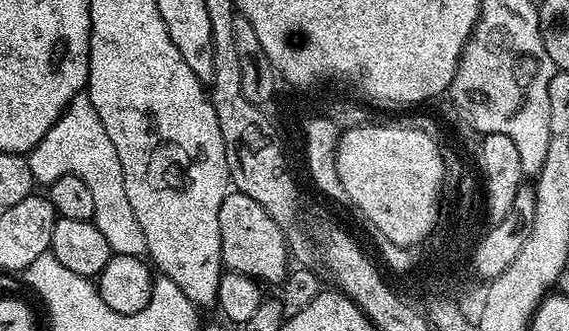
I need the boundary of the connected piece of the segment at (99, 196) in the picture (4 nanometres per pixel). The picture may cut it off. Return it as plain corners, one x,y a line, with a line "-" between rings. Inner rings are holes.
79,95
70,101
69,107
62,112
48,135
44,135
38,146
30,150
28,160
32,175
39,186
49,186
52,173
54,177
76,175
84,179
88,191
92,191
92,200
96,207
93,223
100,227
104,239
108,239
111,254
142,257
146,253
144,230
128,204
128,195
120,192
124,187
120,155
116,155
116,147
112,147
112,139
108,139
108,131
104,131
104,123
100,123
100,115
96,115
96,107
92,107
89,96
-
50,165
54,168
51,173
-
110,188
114,188
114,193
110,193

